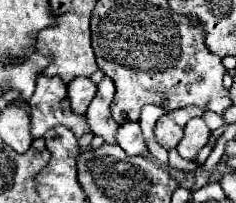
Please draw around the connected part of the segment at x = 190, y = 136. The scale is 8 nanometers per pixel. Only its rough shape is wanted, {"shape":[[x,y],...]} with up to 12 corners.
{"shape":[[194,117],[184,125],[176,149],[194,161],[208,143],[210,129]]}

